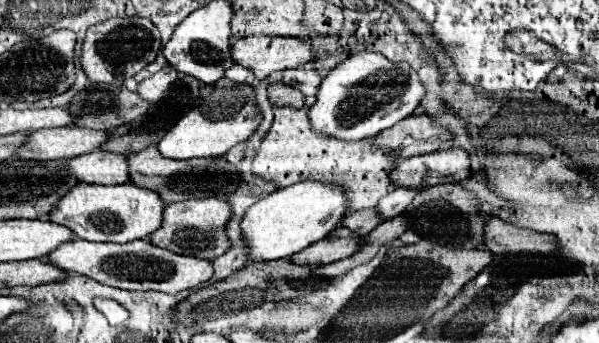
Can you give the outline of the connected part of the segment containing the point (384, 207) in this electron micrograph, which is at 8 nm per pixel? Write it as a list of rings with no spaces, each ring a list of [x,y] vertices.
[[[397,187],[393,189],[391,193],[387,193],[383,197],[383,201],[379,201],[377,205],[377,211],[383,219],[391,219],[391,217],[397,217],[405,211],[405,207],[413,201],[417,189],[407,189],[407,187]]]

